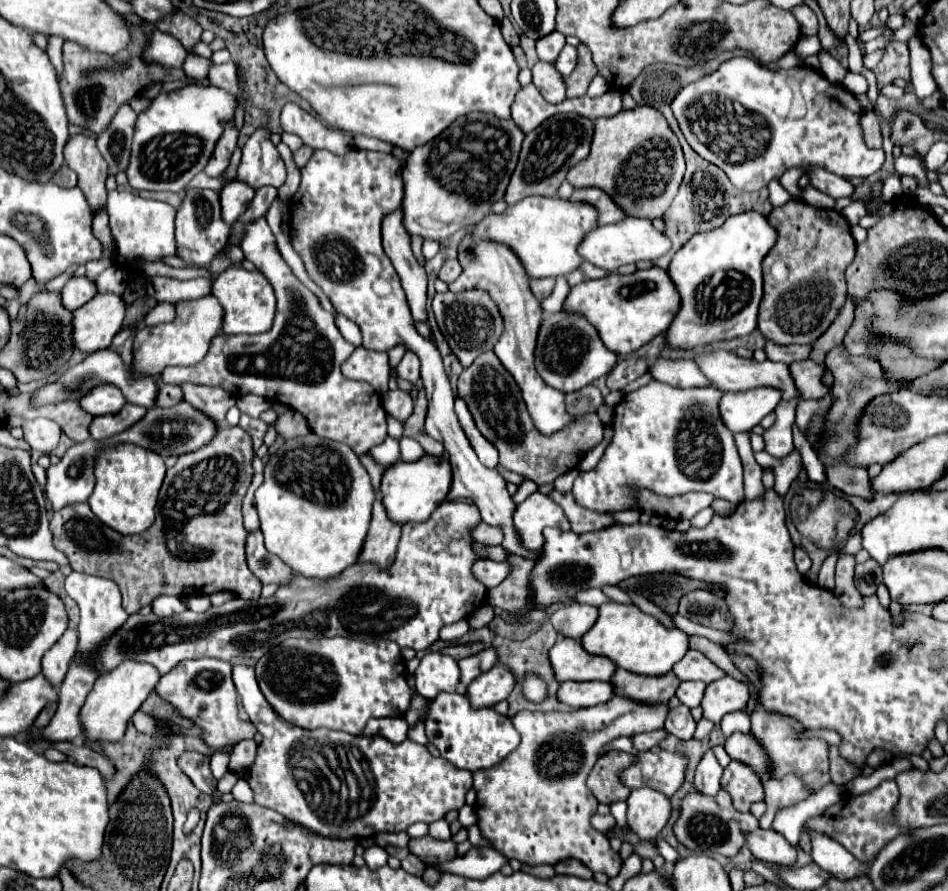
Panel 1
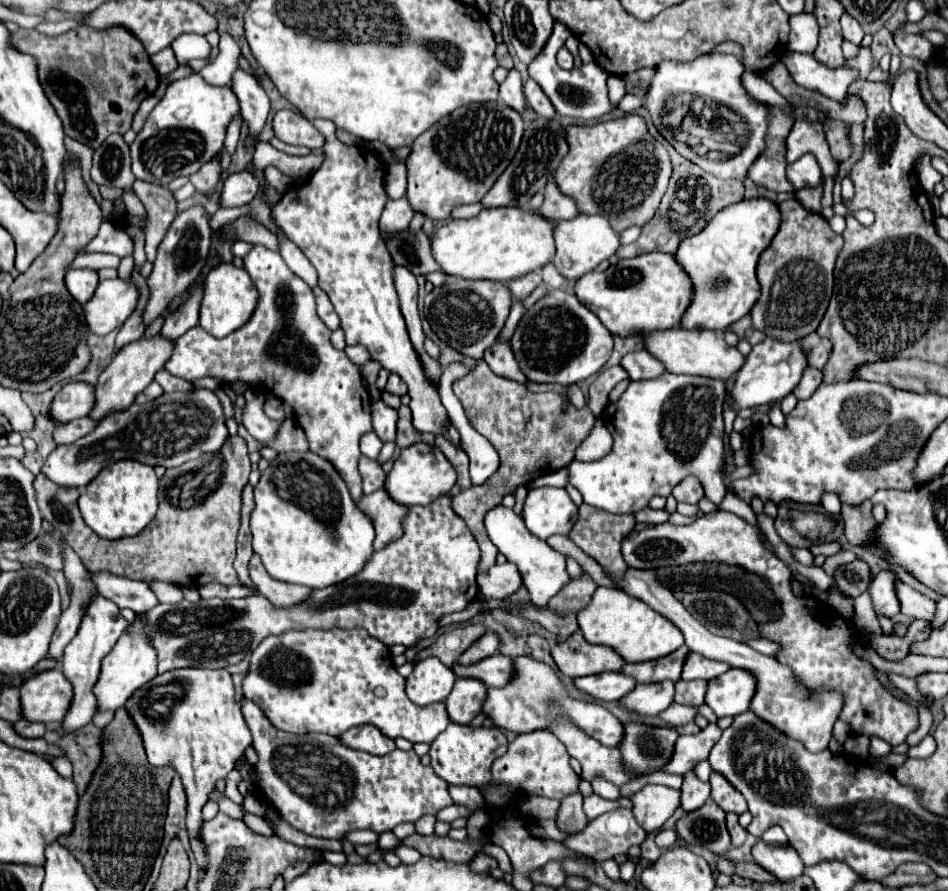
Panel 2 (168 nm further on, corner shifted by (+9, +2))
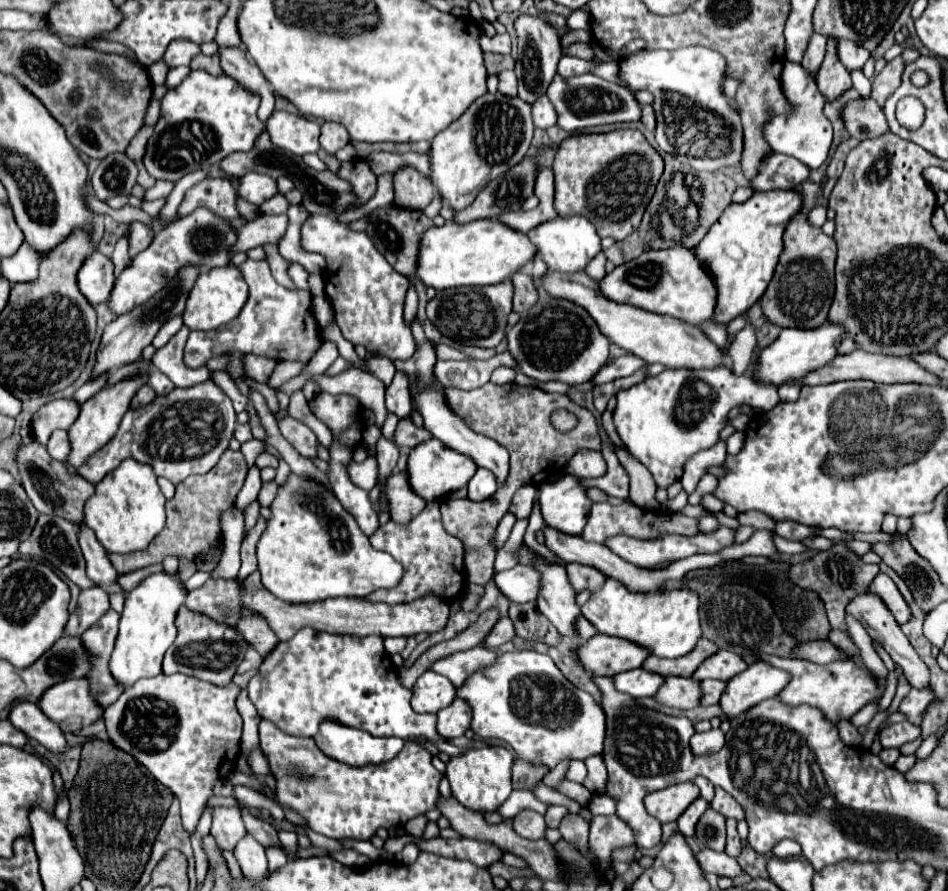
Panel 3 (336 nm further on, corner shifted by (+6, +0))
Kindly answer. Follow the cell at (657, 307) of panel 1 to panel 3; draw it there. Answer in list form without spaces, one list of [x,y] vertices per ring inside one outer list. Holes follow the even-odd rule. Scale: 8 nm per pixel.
[[[672,247],[672,249],[662,249],[662,251],[654,251],[654,249],[644,251],[638,259],[632,259],[628,263],[616,267],[612,273],[608,273],[600,281],[600,289],[612,301],[638,305],[640,309],[650,309],[654,313],[662,313],[662,315],[670,315],[670,317],[682,317],[682,321],[690,321],[692,325],[700,325],[700,323],[712,319],[714,307],[716,307],[716,295],[718,295],[716,283],[714,283],[710,271],[704,269],[704,263],[696,257],[694,249],[686,249],[686,247]]]

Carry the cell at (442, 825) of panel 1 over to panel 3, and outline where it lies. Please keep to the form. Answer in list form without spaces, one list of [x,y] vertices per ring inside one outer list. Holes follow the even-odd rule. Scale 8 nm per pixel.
[[[418,815],[418,817],[414,817],[414,819],[410,819],[406,825],[404,825],[404,829],[408,831],[408,835],[412,835],[412,837],[420,837],[422,833],[424,833],[424,827],[426,827],[426,817],[424,815]]]

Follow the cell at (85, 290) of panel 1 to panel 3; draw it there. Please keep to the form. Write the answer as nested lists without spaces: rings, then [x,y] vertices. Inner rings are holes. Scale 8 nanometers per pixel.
[[[94,251],[86,257],[82,269],[78,271],[78,287],[90,305],[108,301],[114,287],[114,263],[110,257]]]

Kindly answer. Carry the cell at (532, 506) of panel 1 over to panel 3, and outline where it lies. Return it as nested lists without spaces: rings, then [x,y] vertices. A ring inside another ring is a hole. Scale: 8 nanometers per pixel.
[[[564,475],[560,481],[544,481],[540,485],[540,505],[546,525],[554,525],[570,535],[580,535],[588,521],[592,501],[580,477]]]

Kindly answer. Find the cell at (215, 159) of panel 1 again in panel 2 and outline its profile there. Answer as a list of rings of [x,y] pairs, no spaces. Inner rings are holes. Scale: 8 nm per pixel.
[[[213,157],[211,161],[203,163],[195,175],[191,175],[191,183],[201,193],[213,193],[217,181],[219,181],[219,175],[221,175],[221,161],[219,161],[219,157]]]

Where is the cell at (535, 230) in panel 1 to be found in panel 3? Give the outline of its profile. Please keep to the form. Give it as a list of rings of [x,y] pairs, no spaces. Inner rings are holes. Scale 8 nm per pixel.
[[[478,219],[466,225],[448,221],[442,227],[432,227],[422,233],[416,279],[436,291],[464,285],[500,283],[530,263],[534,255],[536,253],[530,239],[524,233],[510,231],[510,227],[502,225],[500,221]]]

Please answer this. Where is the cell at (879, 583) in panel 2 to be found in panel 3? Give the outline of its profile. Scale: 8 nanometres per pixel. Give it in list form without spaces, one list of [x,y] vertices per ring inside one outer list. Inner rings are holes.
[[[866,593],[854,597],[854,599],[850,601],[850,605],[846,605],[846,615],[852,615],[852,617],[856,617],[856,619],[862,621],[862,625],[864,625],[866,631],[868,631],[868,635],[870,635],[874,641],[878,641],[878,643],[888,651],[888,655],[892,657],[892,661],[894,661],[898,667],[902,667],[902,671],[904,671],[904,675],[906,675],[906,679],[908,679],[908,683],[910,683],[912,687],[916,687],[916,689],[926,689],[926,687],[930,687],[930,671],[928,671],[928,667],[926,667],[924,661],[918,657],[918,653],[914,651],[914,647],[910,645],[910,641],[906,639],[906,635],[900,631],[900,625],[894,621],[892,613],[888,613],[886,605],[882,605],[882,601],[878,601],[878,597],[870,597],[870,595],[866,595]]]

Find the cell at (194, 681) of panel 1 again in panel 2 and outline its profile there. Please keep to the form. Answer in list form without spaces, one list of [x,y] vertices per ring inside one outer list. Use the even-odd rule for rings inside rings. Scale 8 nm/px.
[[[199,667],[167,671],[135,691],[125,709],[135,715],[135,725],[143,735],[149,763],[155,767],[171,763],[181,775],[187,793],[187,829],[191,847],[199,867],[203,869],[203,843],[199,843],[199,827],[203,823],[201,807],[215,789],[215,781],[225,779],[225,775],[235,767],[237,757],[251,745],[251,731],[241,715],[231,675],[225,669]]]

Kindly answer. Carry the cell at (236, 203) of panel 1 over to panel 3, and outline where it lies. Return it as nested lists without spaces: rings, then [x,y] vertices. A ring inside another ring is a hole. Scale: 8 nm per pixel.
[[[248,173],[246,177],[240,179],[238,193],[242,199],[254,205],[262,205],[264,201],[268,201],[278,193],[278,185],[276,185],[276,179],[272,177],[266,177],[260,173]]]

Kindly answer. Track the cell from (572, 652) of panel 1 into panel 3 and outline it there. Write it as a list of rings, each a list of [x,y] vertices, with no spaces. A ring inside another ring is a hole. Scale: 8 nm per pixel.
[[[598,633],[582,647],[578,647],[576,655],[586,671],[612,677],[642,667],[644,659],[650,655],[650,649],[642,649],[642,645]]]

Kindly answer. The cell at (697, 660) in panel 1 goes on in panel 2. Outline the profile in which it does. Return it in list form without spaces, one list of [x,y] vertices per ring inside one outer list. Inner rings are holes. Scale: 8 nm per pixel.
[[[689,653],[685,657],[685,663],[683,663],[683,673],[681,673],[681,679],[685,681],[691,681],[691,679],[713,679],[709,675],[721,675],[725,673],[729,667],[727,663],[715,663],[711,659],[703,659],[703,655],[695,655],[695,653]]]

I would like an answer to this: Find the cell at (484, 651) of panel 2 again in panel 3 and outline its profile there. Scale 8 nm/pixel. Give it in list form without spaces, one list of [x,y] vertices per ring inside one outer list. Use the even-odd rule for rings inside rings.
[[[500,617],[498,623],[494,625],[494,629],[488,633],[484,645],[486,645],[488,649],[494,649],[494,651],[496,651],[500,645],[512,641],[514,635],[516,635],[516,631],[514,631],[512,619],[510,619],[510,617]]]

